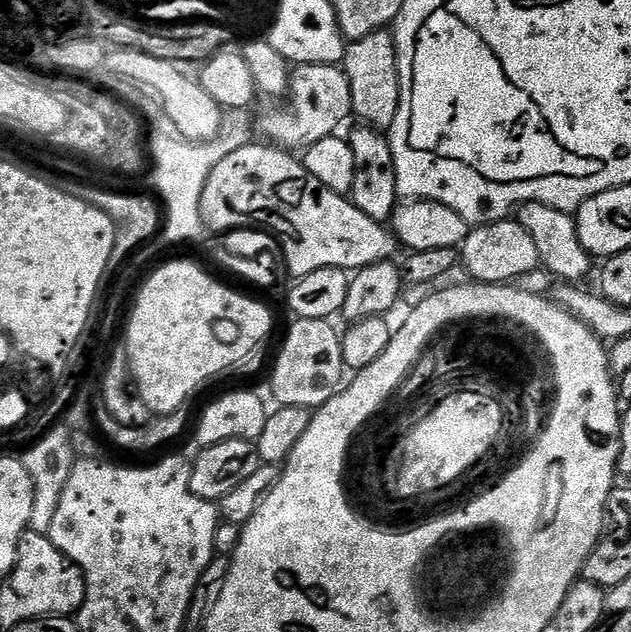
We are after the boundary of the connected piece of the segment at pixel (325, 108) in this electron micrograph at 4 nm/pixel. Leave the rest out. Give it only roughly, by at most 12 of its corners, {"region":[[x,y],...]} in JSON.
{"region":[[335,64],[293,67],[269,141],[303,150],[353,115],[350,82]]}

